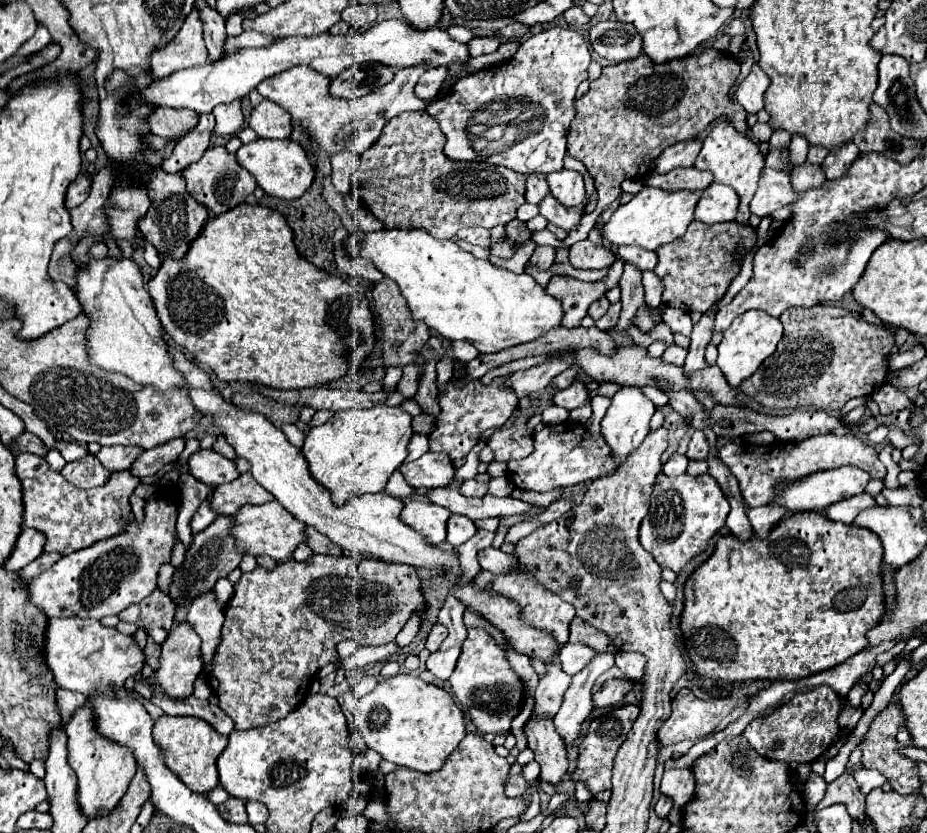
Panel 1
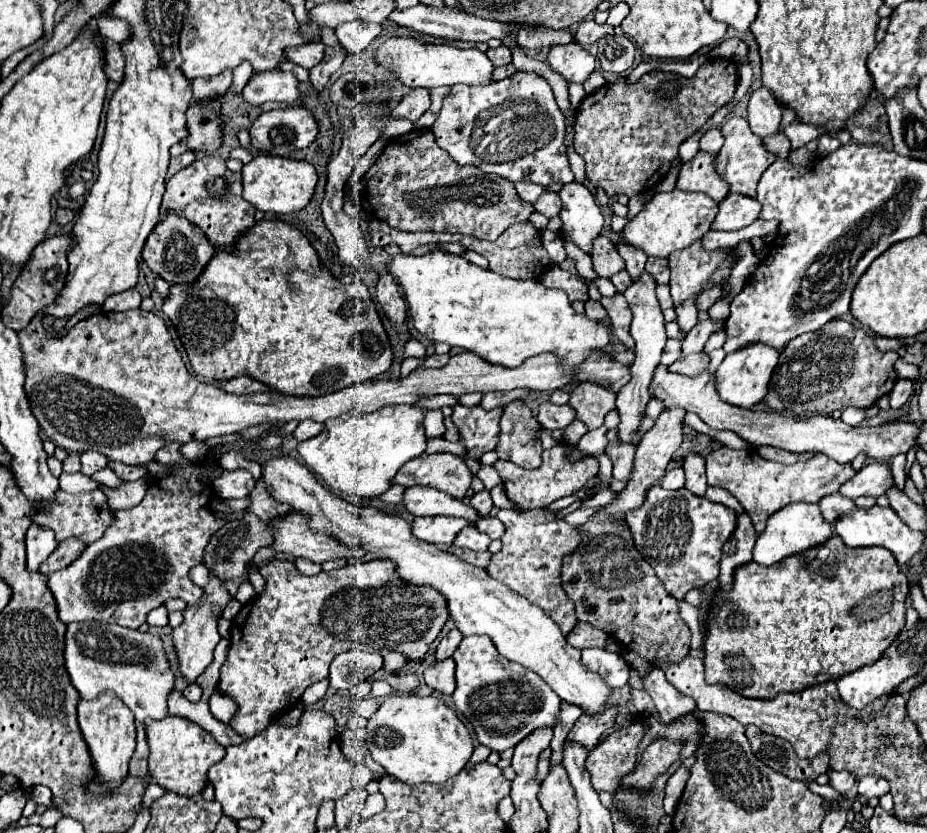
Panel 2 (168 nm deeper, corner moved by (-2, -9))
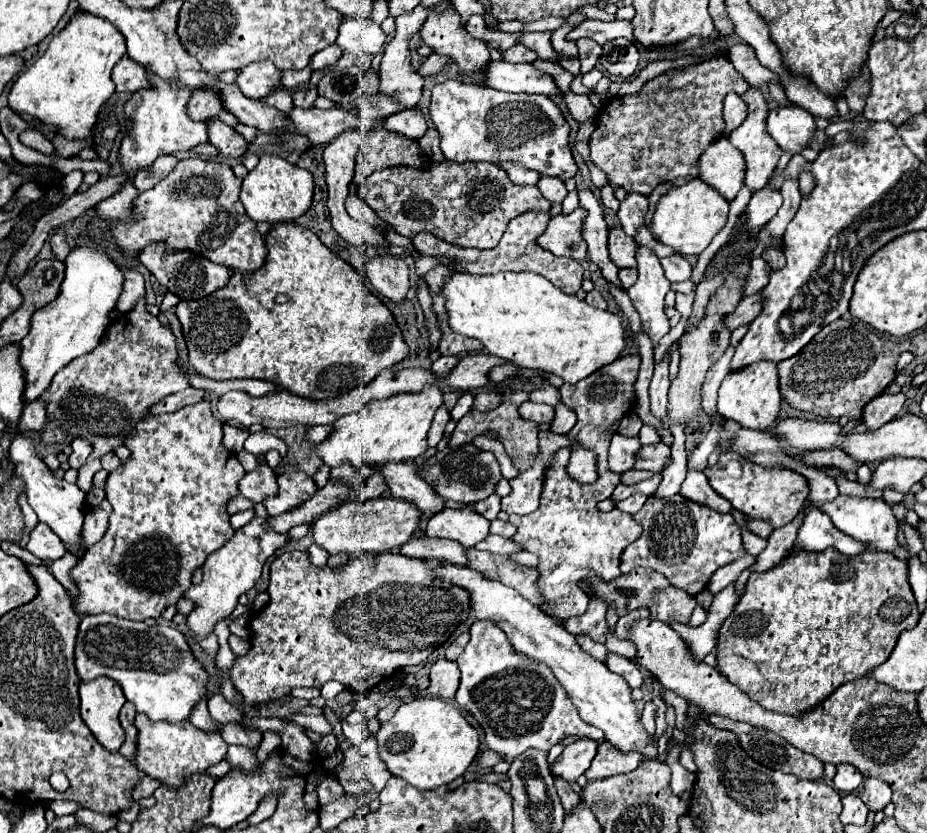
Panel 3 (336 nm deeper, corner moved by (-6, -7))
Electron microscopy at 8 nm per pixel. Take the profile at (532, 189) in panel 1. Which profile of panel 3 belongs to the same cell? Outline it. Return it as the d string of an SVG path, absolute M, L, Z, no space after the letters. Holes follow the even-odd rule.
M505 160L505 162L495 162L499 168L503 168L509 176L511 182L515 184L537 184L539 180L539 172L535 170L529 170L529 168L523 168L521 164L517 162L511 162L511 160Z

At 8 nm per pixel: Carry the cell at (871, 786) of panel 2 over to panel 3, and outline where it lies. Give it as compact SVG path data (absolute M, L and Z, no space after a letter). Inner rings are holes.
M865 778L865 792L863 792L863 802L867 804L869 812L879 812L891 802L891 788L889 784L883 784L883 780L875 778Z

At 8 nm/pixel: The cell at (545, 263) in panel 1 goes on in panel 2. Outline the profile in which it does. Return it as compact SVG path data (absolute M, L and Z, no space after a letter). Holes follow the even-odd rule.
M545 230L545 232L541 232L541 240L543 240L545 250L549 252L551 262L553 262L555 266L559 266L559 264L567 258L567 254L565 254L565 250L563 250L563 238L561 238L557 232Z

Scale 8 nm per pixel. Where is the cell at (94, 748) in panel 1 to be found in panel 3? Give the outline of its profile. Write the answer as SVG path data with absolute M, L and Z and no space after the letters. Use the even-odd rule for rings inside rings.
M107 676L81 682L79 698L81 718L87 728L109 752L117 752L125 740L125 732L119 724L119 710L125 702L125 694L119 684Z

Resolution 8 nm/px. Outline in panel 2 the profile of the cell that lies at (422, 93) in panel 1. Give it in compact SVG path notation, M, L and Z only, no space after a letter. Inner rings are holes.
M413 88L407 96L403 96L403 100L391 110L393 116L403 116L403 118L411 118L411 122L415 122L429 106L431 106L431 96L429 96L429 88Z

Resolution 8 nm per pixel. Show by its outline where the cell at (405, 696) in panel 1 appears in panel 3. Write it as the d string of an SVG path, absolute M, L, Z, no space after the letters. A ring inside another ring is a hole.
M417 698L409 704L401 704L395 716L381 724L377 742L389 772L421 790L439 788L463 776L481 744L477 730L469 726L451 702L441 698Z

